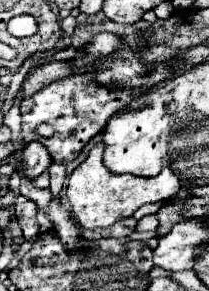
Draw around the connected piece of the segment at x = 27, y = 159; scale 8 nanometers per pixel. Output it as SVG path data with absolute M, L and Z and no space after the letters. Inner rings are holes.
M30 142L26 148L24 148L24 154L22 154L22 162L24 162L24 170L30 178L36 178L40 176L44 170L48 170L48 166L52 164L50 160L50 154L46 152L46 146L42 146L40 142Z

